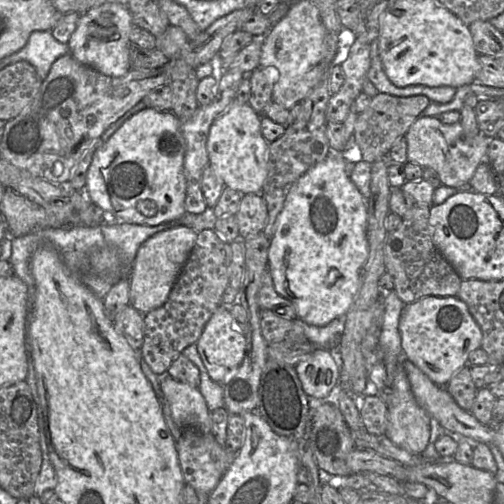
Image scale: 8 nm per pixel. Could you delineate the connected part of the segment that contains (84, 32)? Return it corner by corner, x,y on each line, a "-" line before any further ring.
104,3
81,14
76,29
68,41
69,54
79,63
110,77
122,77
130,71
129,35
134,27
126,6

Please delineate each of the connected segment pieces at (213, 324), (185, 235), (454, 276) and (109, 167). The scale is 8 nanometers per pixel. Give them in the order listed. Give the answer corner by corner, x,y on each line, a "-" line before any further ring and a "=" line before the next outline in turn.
219,306
196,341
197,352
214,382
223,384
243,361
245,335
235,327
229,306
=
176,225
148,238
139,247
129,273
130,305
145,315
167,300
177,277
194,246
197,233
185,225
=
416,203
399,227
387,234
385,267
393,277
394,290
405,304
426,296
457,296
462,279
435,246
429,226
430,206
=
145,108
94,153
84,188
86,196
114,222
156,226
186,213
185,139
181,120
172,112

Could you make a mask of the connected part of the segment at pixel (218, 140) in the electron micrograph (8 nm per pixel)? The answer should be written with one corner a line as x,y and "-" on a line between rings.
234,100
209,128
206,143
209,166
225,187
241,194
261,194
267,177
269,143
261,132
261,117
249,103
239,103

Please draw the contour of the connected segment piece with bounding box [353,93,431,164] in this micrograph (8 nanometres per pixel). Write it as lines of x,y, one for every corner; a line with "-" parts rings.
378,93
371,99
369,106
354,123
353,137
359,146
362,159
370,164
388,158
388,153
397,140
404,137
410,126
421,116
431,101
425,95
397,97

